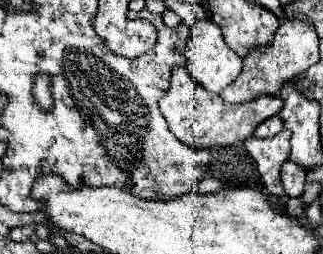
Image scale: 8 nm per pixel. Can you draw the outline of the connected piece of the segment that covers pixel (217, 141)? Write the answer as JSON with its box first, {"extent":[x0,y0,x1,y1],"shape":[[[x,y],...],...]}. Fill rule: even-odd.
{"extent":[158,66,282,148],"shape":[[[174,66],[170,88],[158,102],[170,132],[184,144],[192,148],[212,148],[212,146],[234,146],[248,140],[256,126],[262,124],[266,118],[274,116],[282,108],[282,100],[278,96],[260,96],[256,102],[240,104],[240,106],[228,106],[222,102],[220,96],[206,92],[200,82],[188,74],[186,66]]]}

